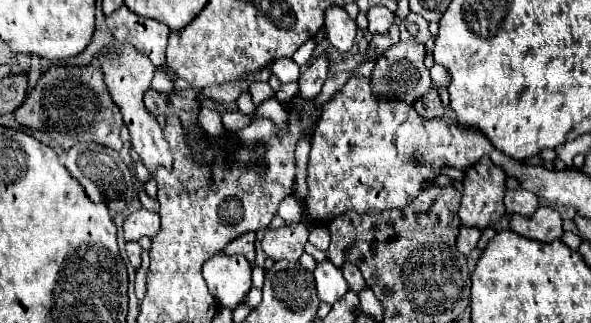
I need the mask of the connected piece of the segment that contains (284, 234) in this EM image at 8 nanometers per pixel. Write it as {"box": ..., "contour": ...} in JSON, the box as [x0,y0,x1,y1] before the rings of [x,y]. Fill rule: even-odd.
{"box":[262,223,308,261],"contour":[[[304,223],[286,225],[282,229],[268,229],[262,239],[262,249],[274,261],[298,261],[308,241],[308,227]]]}

